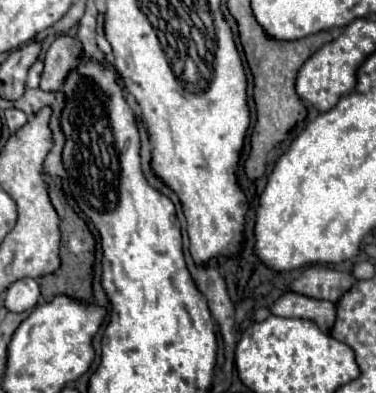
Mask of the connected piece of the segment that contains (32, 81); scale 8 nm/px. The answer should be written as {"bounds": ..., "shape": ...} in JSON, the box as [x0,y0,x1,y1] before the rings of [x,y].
{"bounds":[26,61,44,87],"shape":[[[36,61],[36,63],[30,67],[30,71],[28,71],[28,81],[26,81],[26,87],[38,87],[38,83],[40,83],[40,73],[42,73],[42,67],[44,67],[44,63],[42,63],[42,61]]]}

